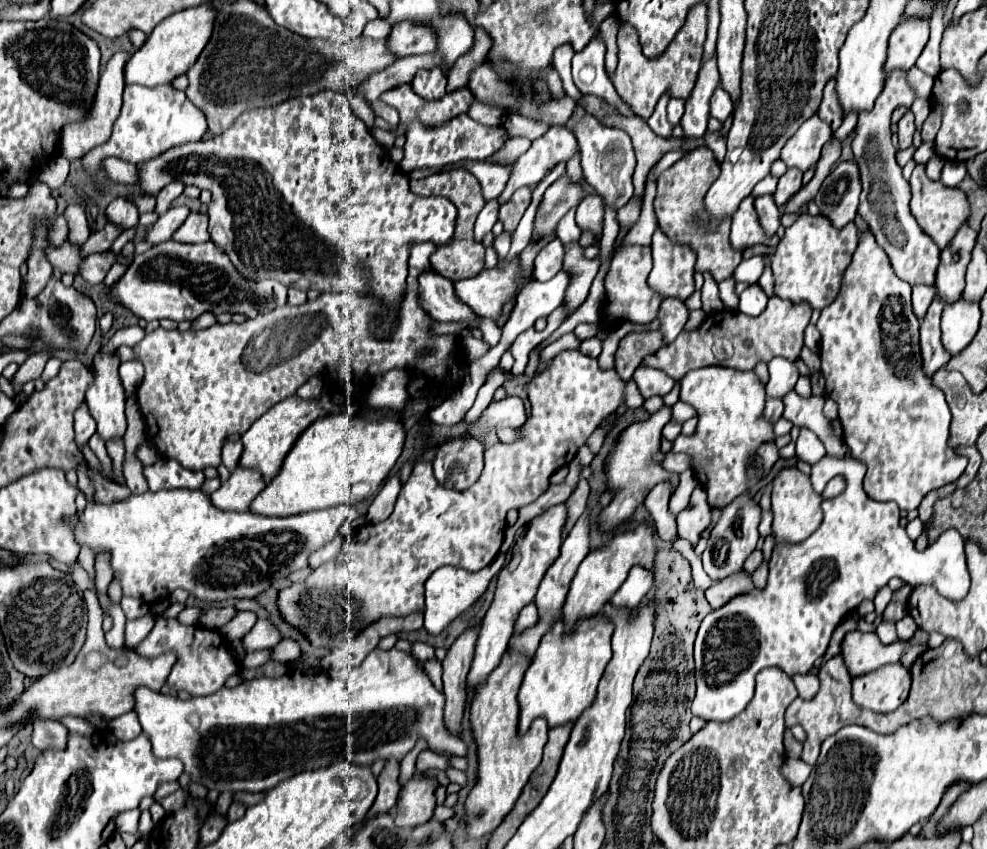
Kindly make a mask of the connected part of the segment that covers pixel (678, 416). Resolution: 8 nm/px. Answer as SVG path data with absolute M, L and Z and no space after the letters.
M678 400L672 406L672 420L676 420L676 422L686 422L686 420L690 420L694 416L696 416L696 410L690 404L682 402L682 400Z

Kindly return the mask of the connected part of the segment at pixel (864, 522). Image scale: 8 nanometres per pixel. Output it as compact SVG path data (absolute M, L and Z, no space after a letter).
M824 456L818 464L812 466L812 488L816 492L824 492L826 484L834 476L846 478L846 490L836 498L822 500L824 522L822 526L806 538L802 544L790 544L790 548L774 548L770 560L768 584L764 590L754 590L750 596L736 596L730 604L718 608L718 612L710 612L698 630L694 644L694 660L696 660L696 698L692 702L692 714L704 720L732 720L740 714L754 696L754 678L762 668L776 666L786 672L790 678L796 674L810 672L816 658L824 656L830 636L834 628L858 608L862 600L873 600L876 592L884 588L890 578L902 578L912 586L932 584L942 596L950 600L962 600L970 588L970 576L966 568L964 556L964 538L946 530L932 542L924 552L914 548L914 542L908 538L906 530L900 526L900 508L894 502L874 502L862 490L862 478L866 474L866 466L852 456Z

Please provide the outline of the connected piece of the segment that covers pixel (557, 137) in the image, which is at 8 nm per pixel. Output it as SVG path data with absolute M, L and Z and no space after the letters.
M550 126L550 130L534 140L530 150L518 158L518 164L514 166L514 172L510 172L510 180L498 202L504 204L510 200L520 186L536 186L560 162L568 162L576 154L580 154L580 148L572 132L564 126Z

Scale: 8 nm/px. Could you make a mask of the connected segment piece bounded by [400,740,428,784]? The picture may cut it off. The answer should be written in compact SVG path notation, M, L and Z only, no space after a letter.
M418 740L416 746L402 758L402 762L400 762L400 784L404 784L404 780L408 780L410 774L416 772L416 758L418 758L418 754L420 754L422 750L426 750L426 748L428 748L426 740Z

